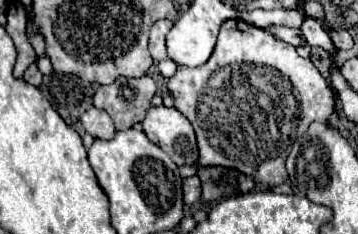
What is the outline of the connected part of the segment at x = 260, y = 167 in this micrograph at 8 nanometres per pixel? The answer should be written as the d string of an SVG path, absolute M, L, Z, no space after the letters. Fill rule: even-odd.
M241 19L225 21L219 29L211 59L197 69L179 67L177 73L167 79L167 89L175 101L175 109L183 113L195 129L199 147L197 165L231 167L253 177L257 183L267 183L269 187L285 183L285 159L293 141L301 137L313 121L325 123L335 105L335 93L311 59L301 57L295 47Z

